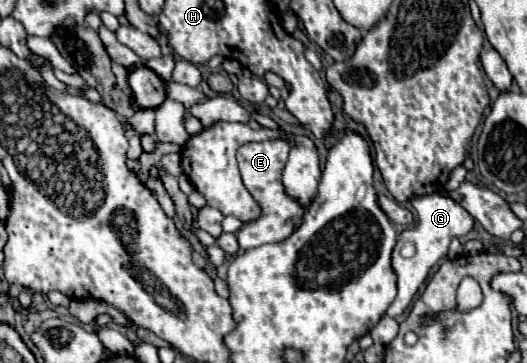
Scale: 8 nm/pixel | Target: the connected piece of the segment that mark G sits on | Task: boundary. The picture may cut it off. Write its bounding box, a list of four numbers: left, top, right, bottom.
[387,192,473,318]

